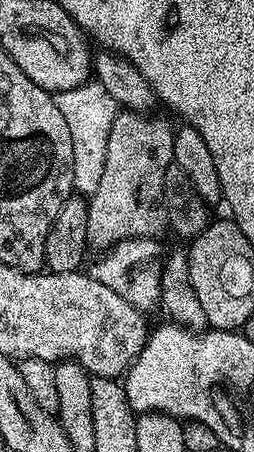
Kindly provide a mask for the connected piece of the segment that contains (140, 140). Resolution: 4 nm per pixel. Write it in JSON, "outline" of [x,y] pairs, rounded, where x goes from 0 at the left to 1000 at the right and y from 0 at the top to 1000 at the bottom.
{"outline":[[[500,243],[461,246],[449,261],[449,279],[433,279],[433,314],[417,314],[417,369],[402,376],[402,396],[386,400],[386,420],[370,420],[370,429],[346,442],[346,465],[339,471],[339,509],[331,520],[343,538],[362,540],[378,553],[421,553],[441,542],[508,531],[531,522],[575,522],[587,527],[626,524],[630,511],[650,511],[654,489],[646,485],[646,396],[654,394],[654,376],[685,361],[677,334],[685,332],[685,283],[681,277],[661,277],[630,257],[598,257],[602,252],[571,252],[559,248],[512,248]]]}

